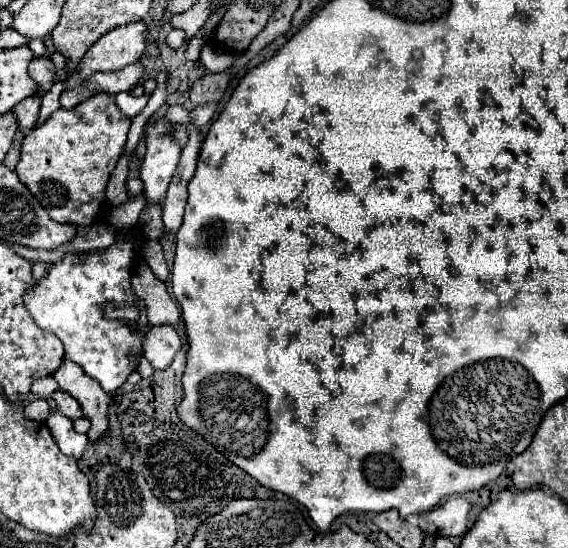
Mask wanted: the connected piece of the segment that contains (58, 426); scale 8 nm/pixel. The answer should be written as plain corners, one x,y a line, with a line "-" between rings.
54,412
52,416
48,416
46,426
50,428
54,440
58,442
62,454
70,456
70,458
80,458
82,456
86,445
89,443
86,436
81,436
73,430
73,425
70,420
60,416
58,412

